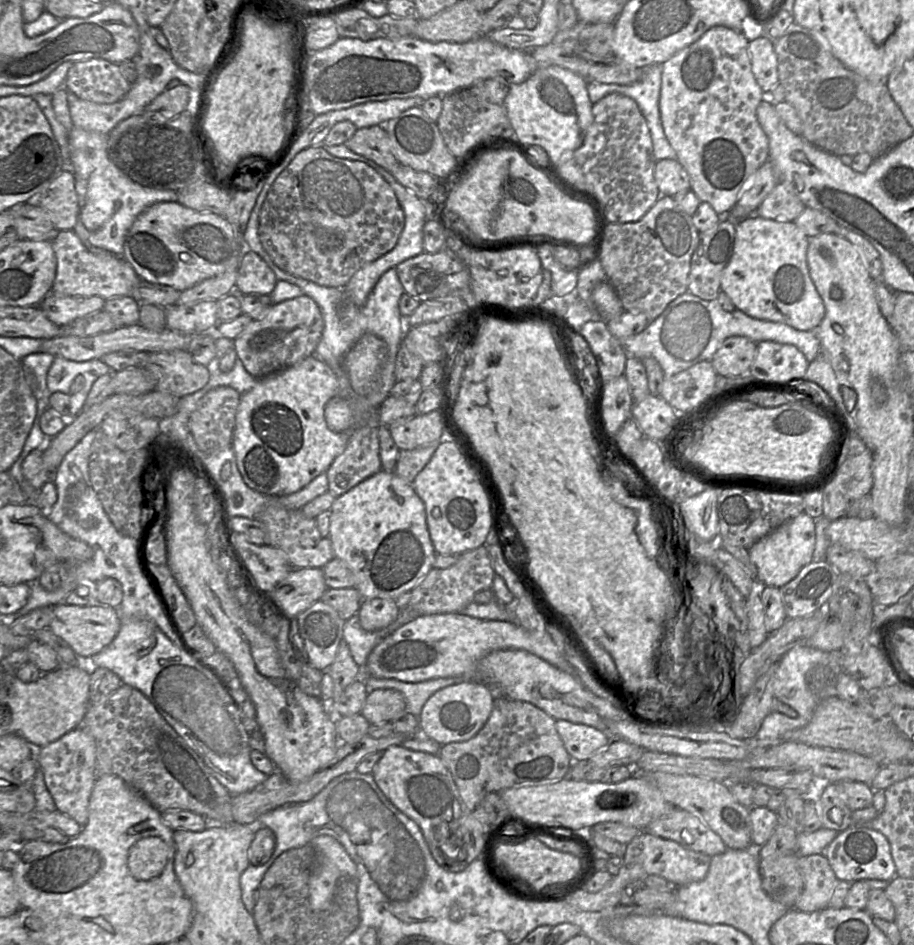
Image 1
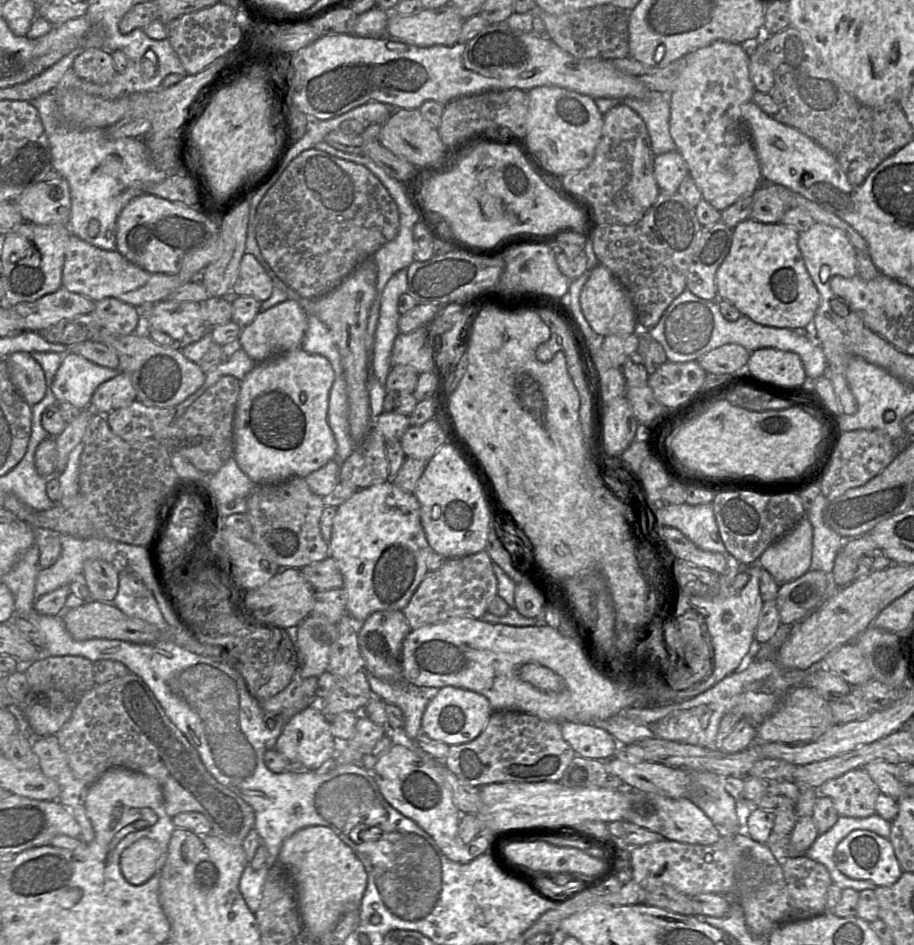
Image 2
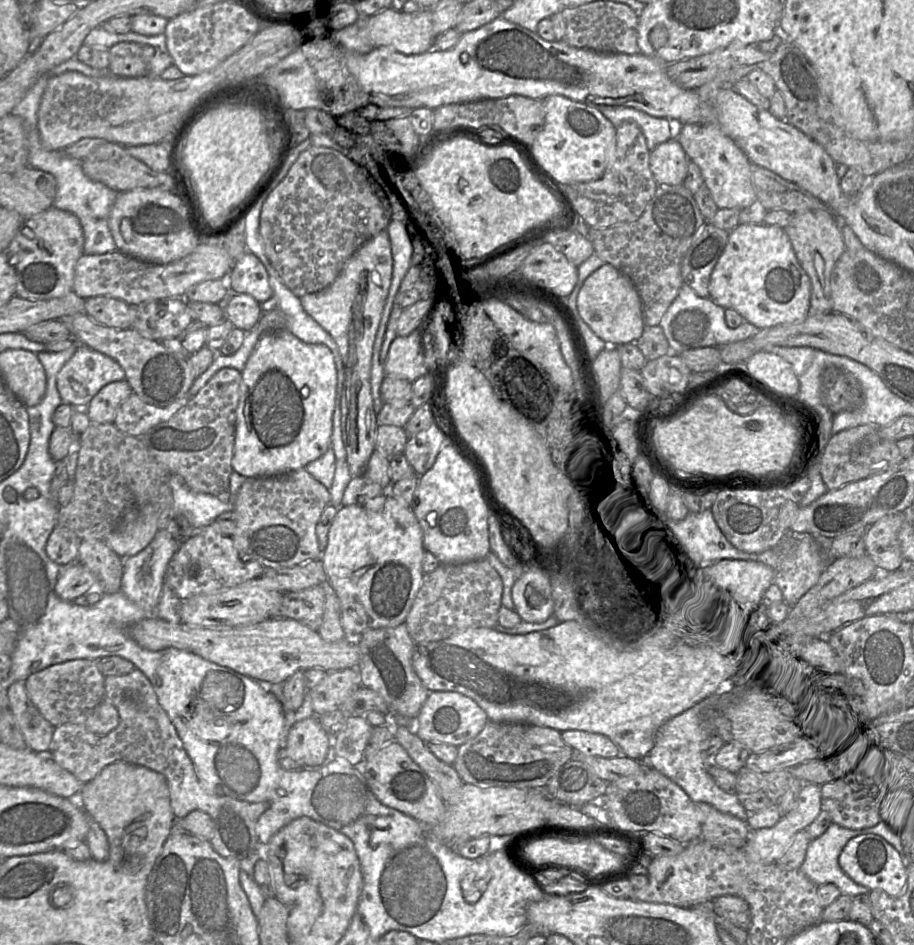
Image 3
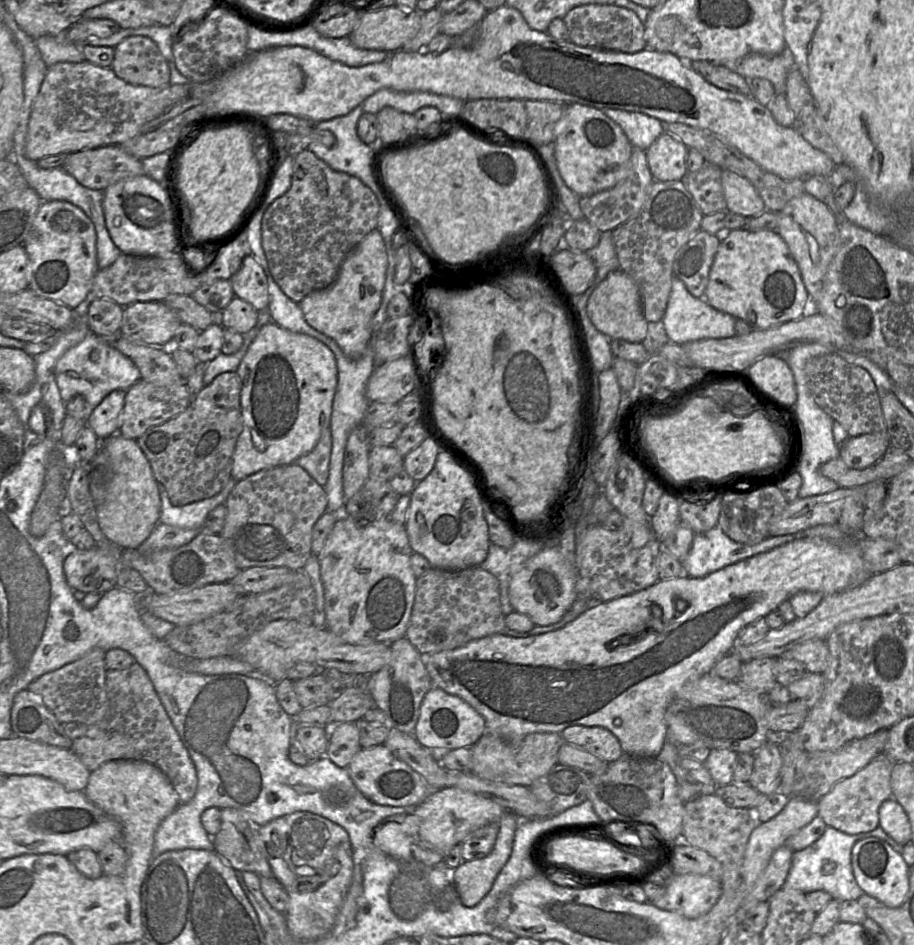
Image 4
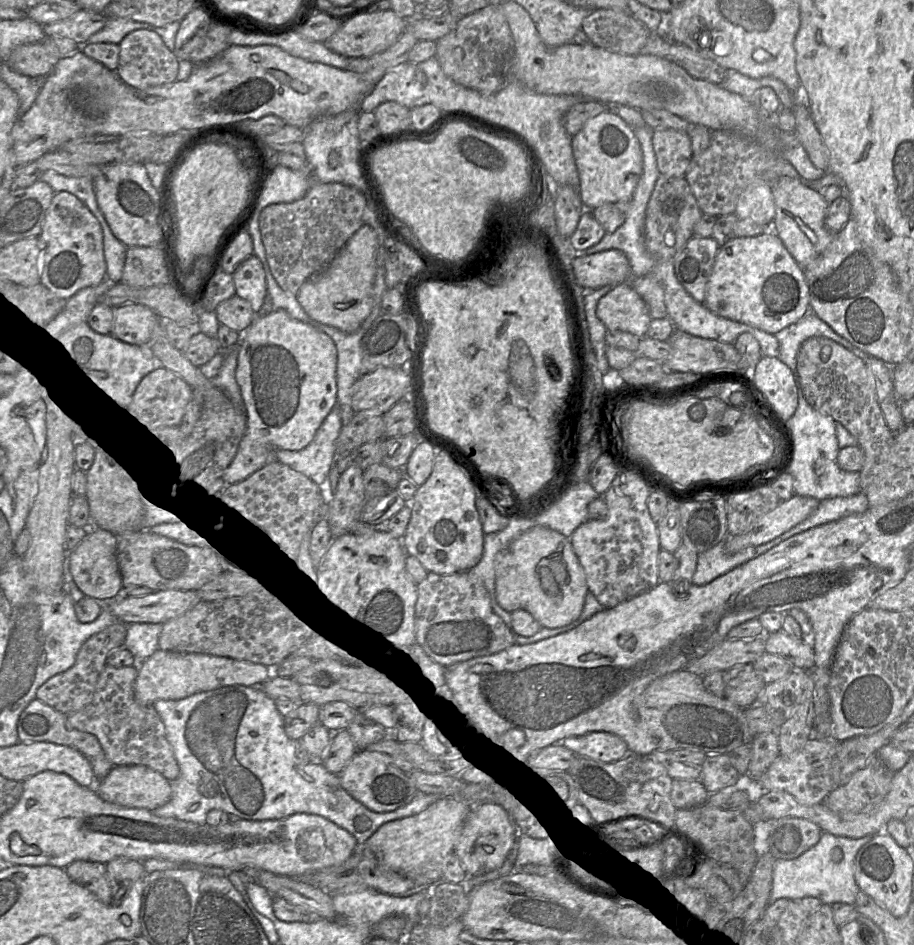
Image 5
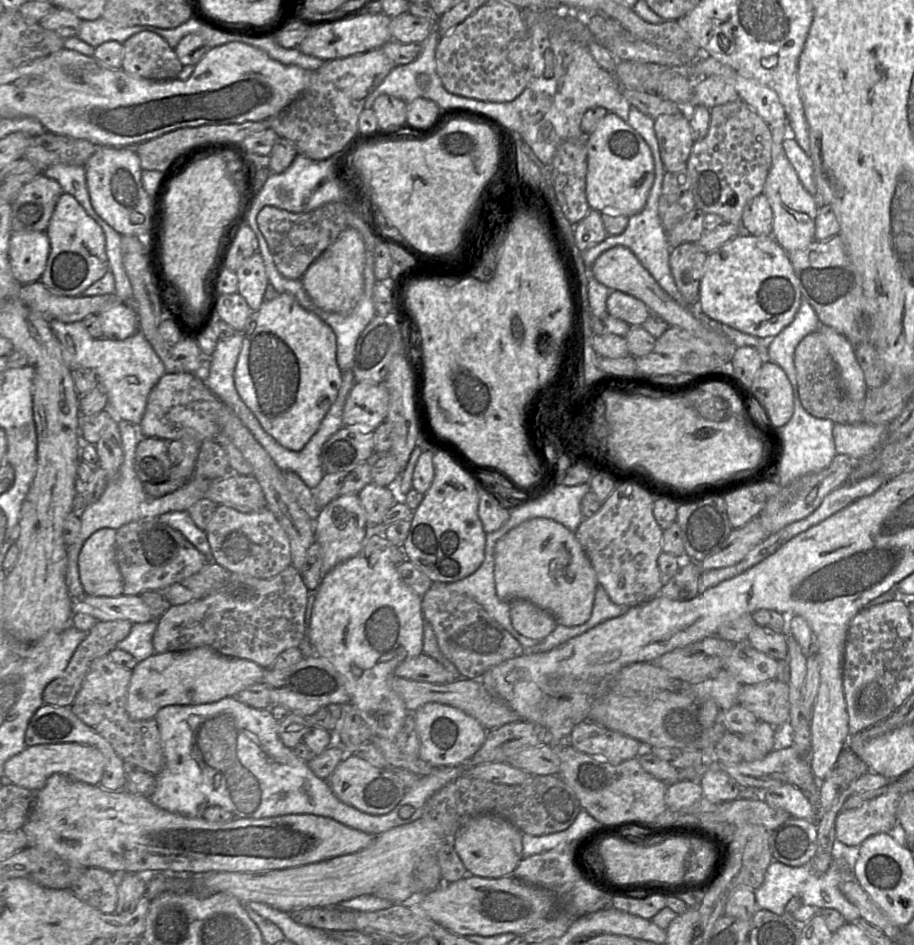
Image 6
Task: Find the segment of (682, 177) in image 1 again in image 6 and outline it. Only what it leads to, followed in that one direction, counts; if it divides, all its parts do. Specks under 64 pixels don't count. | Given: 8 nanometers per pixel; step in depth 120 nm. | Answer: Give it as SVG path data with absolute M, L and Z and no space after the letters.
M680 112L663 114L655 119L654 132L666 171L686 169L694 145L690 121Z

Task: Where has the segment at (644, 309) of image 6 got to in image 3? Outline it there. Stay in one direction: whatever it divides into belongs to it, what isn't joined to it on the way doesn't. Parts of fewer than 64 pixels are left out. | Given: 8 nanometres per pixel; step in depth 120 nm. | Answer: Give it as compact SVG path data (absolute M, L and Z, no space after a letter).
M604 263L584 282L577 299L580 316L608 346L635 343L645 324L642 302L632 281L614 266Z

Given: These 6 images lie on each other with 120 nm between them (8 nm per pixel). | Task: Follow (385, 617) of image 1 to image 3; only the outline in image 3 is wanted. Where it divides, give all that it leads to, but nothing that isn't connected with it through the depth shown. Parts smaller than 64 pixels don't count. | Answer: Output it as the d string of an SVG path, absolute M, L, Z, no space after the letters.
M405 622L396 627L368 629L357 638L357 642L361 651L358 667L362 685L380 694L391 713L406 719L416 719L429 690L413 668L412 658L416 644L410 637Z

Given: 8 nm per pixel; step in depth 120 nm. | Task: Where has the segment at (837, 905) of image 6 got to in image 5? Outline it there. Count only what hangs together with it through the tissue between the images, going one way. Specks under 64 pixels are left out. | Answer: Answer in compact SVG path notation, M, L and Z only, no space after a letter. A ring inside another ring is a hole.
M823 832L819 842L795 859L776 859L773 866L772 889L769 903L778 899L786 898L788 900L801 900L804 897L815 897L820 899L823 904L832 905L834 903L845 903L855 905L857 893L860 891L854 877L855 858L860 848L868 843L874 835L867 835L862 838L847 838L836 836L828 832ZM841 849L843 859L840 862L832 860L832 851Z

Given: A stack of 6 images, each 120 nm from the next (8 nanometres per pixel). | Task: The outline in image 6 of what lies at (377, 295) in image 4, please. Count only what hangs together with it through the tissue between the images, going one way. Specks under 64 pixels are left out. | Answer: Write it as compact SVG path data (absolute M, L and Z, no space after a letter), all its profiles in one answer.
M348 228L310 265L301 282L317 307L327 312L346 313L356 307L362 296L364 267L365 245L361 234Z

